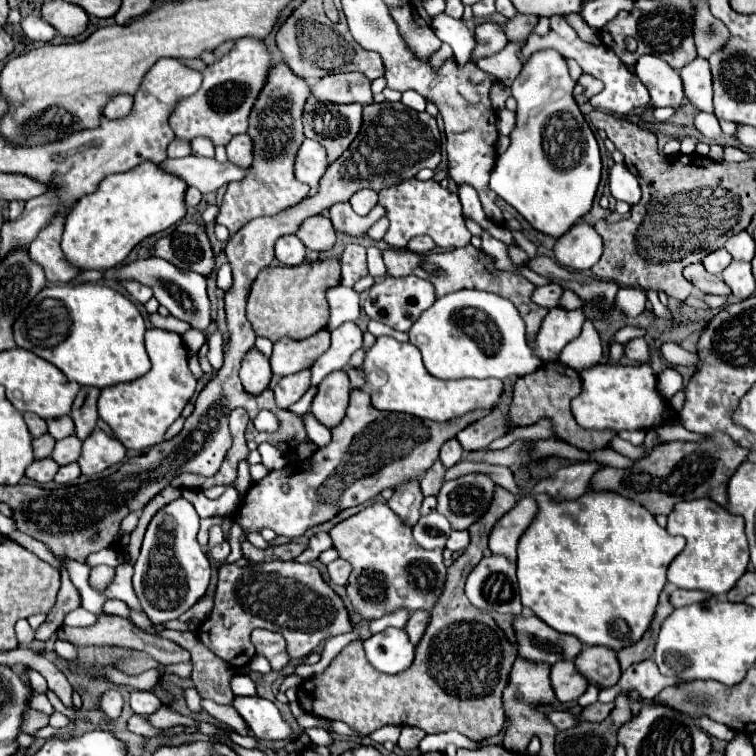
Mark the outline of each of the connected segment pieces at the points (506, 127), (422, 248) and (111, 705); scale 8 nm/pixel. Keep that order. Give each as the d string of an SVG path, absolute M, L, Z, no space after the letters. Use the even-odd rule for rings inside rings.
M503 110L497 118L497 130L501 136L509 136L511 128L513 128L513 122L515 122L515 114L509 112L509 110Z
M417 236L417 238L413 238L413 240L407 244L407 248L413 250L413 252L423 254L423 252L431 252L431 250L435 248L435 242L433 242L429 236Z
M109 690L109 692L105 692L105 694L101 696L101 700L99 700L99 708L101 708L111 720L115 720L115 718L121 716L123 696L121 696L117 690Z

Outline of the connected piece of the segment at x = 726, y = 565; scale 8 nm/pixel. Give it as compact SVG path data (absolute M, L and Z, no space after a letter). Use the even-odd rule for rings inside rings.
M713 500L679 502L667 516L667 532L679 534L687 540L683 552L669 564L667 580L683 590L701 590L713 596L727 594L737 580L747 572L749 548L745 536L745 522L741 516L729 514Z

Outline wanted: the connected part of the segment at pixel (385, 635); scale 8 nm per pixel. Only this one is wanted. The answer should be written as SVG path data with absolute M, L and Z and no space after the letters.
M385 628L383 632L367 638L363 646L369 664L387 674L407 670L415 658L415 646L401 628Z

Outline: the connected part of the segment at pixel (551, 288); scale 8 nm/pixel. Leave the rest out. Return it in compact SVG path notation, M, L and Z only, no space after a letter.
M545 284L545 286L537 286L531 294L531 300L543 308L555 308L557 300L561 298L563 288L559 284Z

